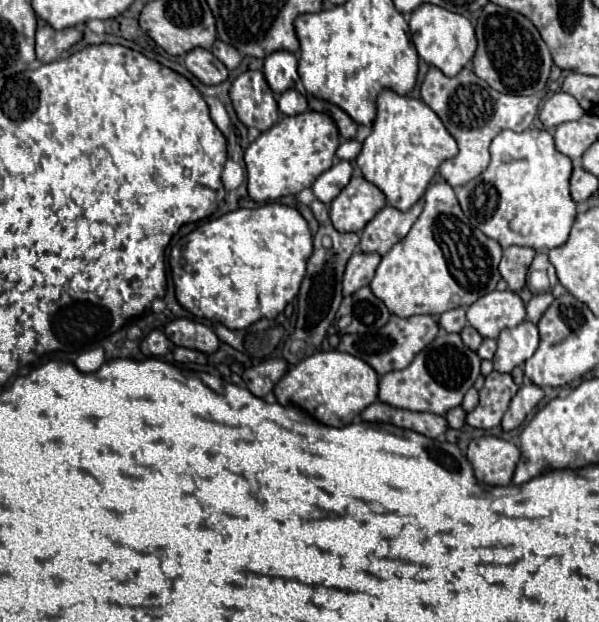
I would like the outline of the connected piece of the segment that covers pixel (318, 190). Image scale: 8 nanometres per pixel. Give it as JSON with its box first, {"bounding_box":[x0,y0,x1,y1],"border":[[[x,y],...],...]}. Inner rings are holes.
{"bounding_box":[311,160,351,204],"border":[[[339,160],[337,164],[333,164],[327,172],[323,172],[315,184],[311,186],[313,194],[317,196],[317,200],[321,200],[323,204],[329,204],[349,182],[351,178],[351,164],[345,160]]]}

